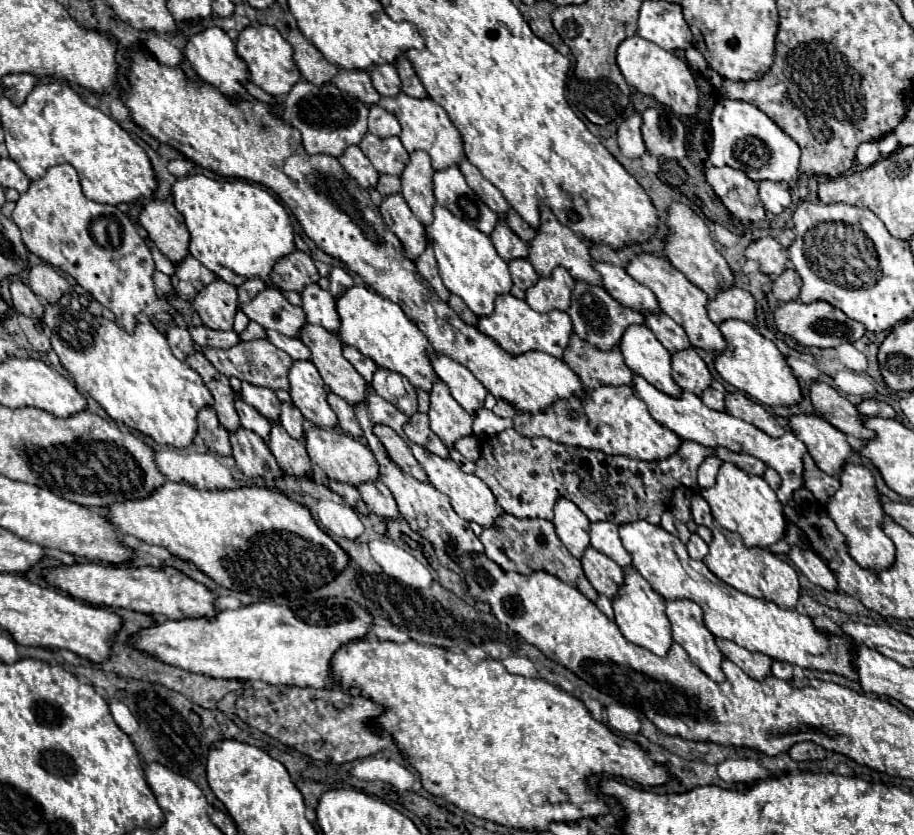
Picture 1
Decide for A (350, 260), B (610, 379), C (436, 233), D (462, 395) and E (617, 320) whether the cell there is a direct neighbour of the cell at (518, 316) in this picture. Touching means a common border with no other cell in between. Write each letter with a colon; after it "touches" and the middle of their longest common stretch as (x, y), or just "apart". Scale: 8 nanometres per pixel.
A: touches (511, 353)
B: touches (567, 345)
C: touches (494, 305)
D: apart
E: touches (571, 321)

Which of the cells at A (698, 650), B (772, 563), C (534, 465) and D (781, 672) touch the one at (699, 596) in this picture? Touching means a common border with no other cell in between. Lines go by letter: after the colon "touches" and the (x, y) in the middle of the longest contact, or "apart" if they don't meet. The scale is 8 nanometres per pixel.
A: touches (699, 607)
B: touches (743, 591)
C: touches (640, 519)
D: touches (786, 662)

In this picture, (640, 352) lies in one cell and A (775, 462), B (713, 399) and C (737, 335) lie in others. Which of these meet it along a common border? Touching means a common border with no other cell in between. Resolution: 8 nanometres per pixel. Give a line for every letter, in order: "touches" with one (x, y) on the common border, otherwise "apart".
A: touches (657, 388)
B: apart
C: apart

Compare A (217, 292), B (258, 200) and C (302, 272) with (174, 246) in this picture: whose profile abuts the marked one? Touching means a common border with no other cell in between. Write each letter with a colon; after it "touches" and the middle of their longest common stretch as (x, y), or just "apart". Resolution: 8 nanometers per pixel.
A: apart
B: touches (183, 221)
C: apart

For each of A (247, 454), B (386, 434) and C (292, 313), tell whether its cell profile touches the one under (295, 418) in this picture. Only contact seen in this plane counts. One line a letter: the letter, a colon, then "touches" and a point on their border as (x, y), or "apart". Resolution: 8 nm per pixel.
A: apart
B: apart
C: apart

